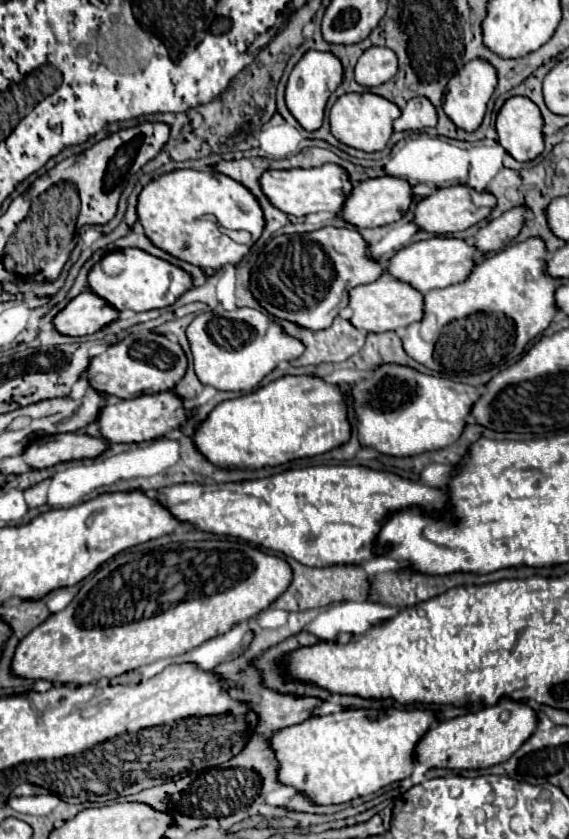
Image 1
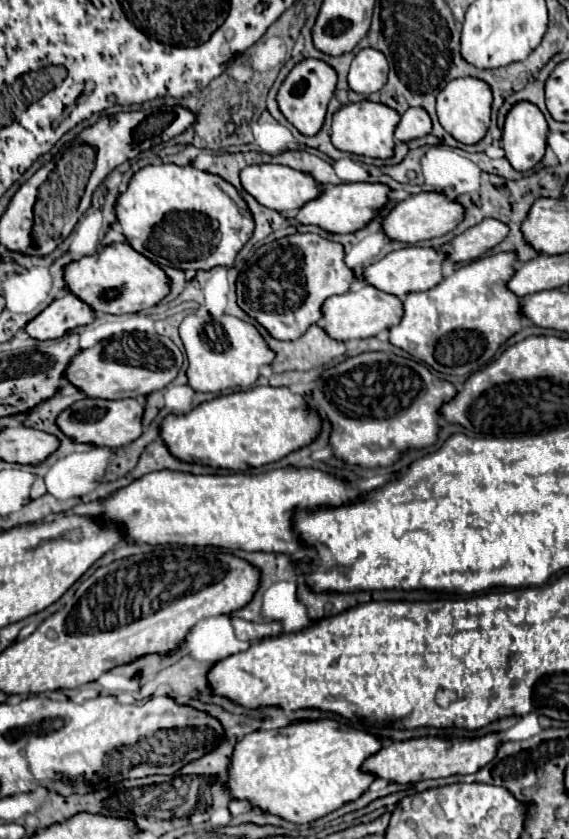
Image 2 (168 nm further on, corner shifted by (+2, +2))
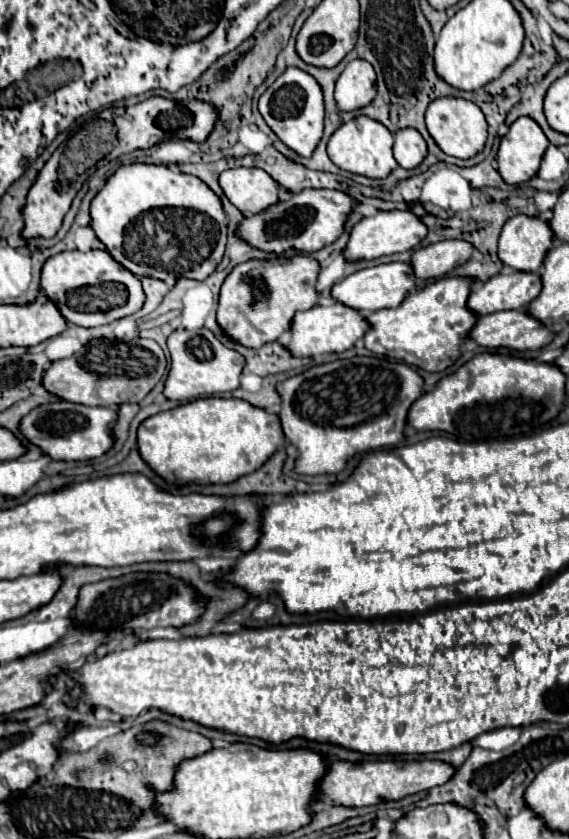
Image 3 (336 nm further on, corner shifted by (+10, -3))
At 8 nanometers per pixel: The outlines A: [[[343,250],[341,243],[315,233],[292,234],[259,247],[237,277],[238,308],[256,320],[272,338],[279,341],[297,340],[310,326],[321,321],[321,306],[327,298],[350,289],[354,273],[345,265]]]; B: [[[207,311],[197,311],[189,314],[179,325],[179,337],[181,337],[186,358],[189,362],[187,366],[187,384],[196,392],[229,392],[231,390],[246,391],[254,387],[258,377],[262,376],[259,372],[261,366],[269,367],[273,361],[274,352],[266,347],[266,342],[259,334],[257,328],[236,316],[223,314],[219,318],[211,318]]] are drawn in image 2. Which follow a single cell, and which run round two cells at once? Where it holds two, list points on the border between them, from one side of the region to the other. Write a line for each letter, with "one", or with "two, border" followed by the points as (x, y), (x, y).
A: one
B: one

